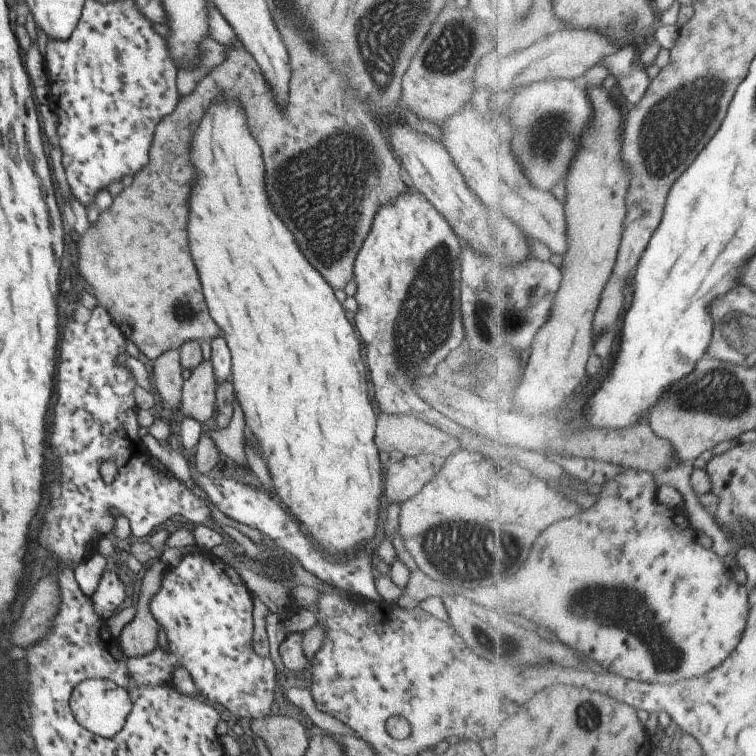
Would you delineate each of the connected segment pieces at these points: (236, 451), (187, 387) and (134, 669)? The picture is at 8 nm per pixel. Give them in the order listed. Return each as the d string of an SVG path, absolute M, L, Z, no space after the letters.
M234 397L233 412L231 412L231 418L225 428L205 426L202 432L211 439L217 450L231 458L238 466L249 470L243 452L244 428L245 422L243 420L243 413Z
M202 360L190 372L187 380L184 380L181 385L180 406L178 407L178 411L181 411L183 417L194 418L199 424L207 425L208 421L210 421L215 414L216 385L216 378L210 360Z
M197 546L181 557L177 566L165 570L160 589L150 598L148 605L152 618L165 630L167 648L161 649L157 645L146 655L126 658L129 678L137 687L172 685L173 672L177 668L183 668L189 674L196 692L210 702L211 706L223 711L226 717L234 715L250 720L269 717L273 686L276 685L273 661L268 656L257 656L251 648L254 604L243 579L231 564Z

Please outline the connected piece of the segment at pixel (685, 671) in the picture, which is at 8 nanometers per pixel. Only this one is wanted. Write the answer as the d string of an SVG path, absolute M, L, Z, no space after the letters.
M626 469L607 482L593 506L556 522L536 538L528 561L516 574L521 582L519 612L525 620L531 618L533 626L545 626L561 643L622 677L665 684L703 676L739 644L750 592L735 582L713 549L695 541L696 529L685 512L659 503L650 472Z

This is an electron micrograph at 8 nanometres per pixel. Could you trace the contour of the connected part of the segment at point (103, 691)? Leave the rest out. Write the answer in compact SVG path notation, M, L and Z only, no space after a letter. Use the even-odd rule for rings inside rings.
M85 679L73 687L68 705L79 725L98 737L107 738L121 730L126 714L131 710L132 702L128 690L109 679Z

